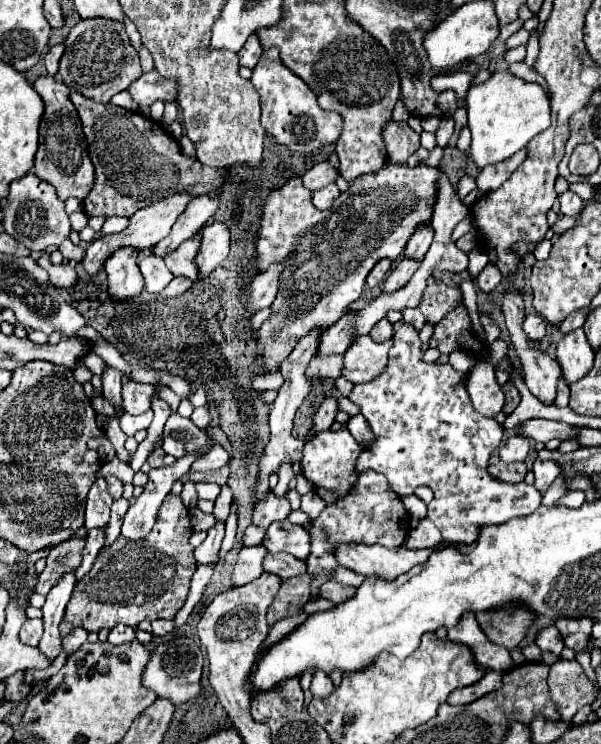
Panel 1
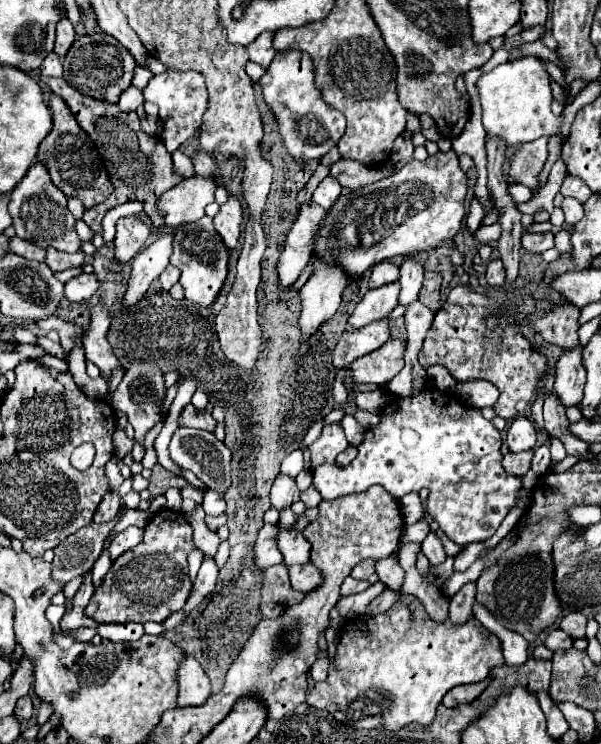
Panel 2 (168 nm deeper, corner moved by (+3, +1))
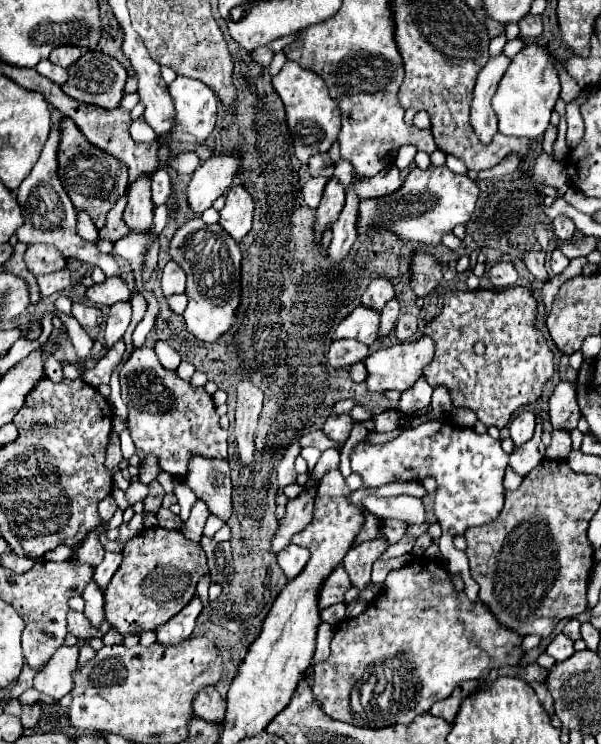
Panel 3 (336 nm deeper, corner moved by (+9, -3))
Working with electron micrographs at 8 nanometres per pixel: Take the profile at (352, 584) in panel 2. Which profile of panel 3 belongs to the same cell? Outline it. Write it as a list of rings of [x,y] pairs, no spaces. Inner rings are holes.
[[[363,542],[347,552],[343,560],[343,568],[349,574],[351,586],[363,590],[371,582],[371,566],[385,552],[381,542]]]

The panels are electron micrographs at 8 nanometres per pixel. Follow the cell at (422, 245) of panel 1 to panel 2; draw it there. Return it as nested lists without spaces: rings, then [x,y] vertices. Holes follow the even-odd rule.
[[[407,260],[407,262],[401,266],[399,304],[407,306],[407,304],[411,304],[411,302],[417,300],[417,294],[419,294],[419,290],[421,290],[421,282],[423,282],[423,272],[425,272],[423,266],[419,266],[419,264],[413,262],[413,260]]]

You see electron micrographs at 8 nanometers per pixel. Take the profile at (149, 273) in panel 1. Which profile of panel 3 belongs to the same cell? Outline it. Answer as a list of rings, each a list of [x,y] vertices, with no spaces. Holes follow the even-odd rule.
[[[167,262],[167,266],[163,268],[161,288],[165,296],[185,292],[185,272],[175,262]]]

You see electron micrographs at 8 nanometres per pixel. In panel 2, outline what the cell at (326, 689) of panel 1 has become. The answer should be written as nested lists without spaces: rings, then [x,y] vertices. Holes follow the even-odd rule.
[[[319,650],[317,652],[317,660],[315,664],[311,666],[311,676],[315,682],[327,678],[327,668],[329,668],[329,654],[325,650]]]

